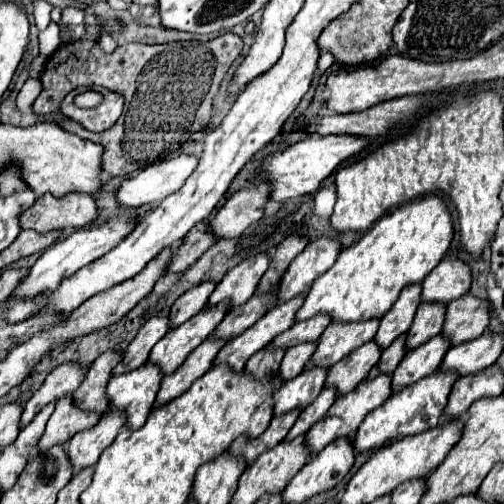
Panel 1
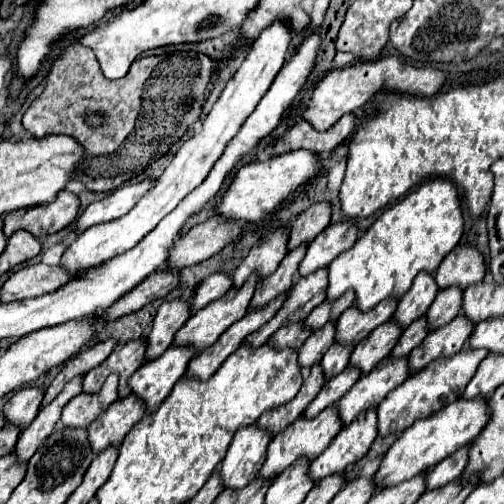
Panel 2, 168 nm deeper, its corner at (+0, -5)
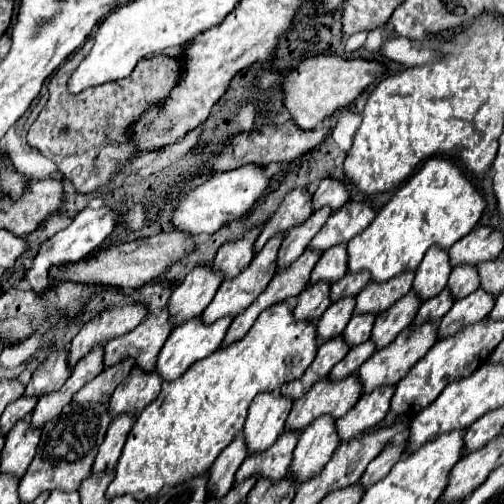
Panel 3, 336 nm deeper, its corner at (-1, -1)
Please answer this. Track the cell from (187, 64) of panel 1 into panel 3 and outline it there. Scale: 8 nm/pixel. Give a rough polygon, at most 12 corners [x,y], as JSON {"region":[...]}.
{"region":[[93,40],[49,80],[29,146],[77,192],[141,154],[133,126],[177,86],[183,60],[71,94]]}

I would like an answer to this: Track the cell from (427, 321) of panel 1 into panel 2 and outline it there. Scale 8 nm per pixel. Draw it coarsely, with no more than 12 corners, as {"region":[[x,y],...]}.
{"region":[[442,288],[428,310],[430,330],[460,314],[462,290]]}

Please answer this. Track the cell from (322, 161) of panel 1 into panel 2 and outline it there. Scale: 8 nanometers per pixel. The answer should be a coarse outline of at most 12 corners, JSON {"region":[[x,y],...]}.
{"region":[[314,152],[250,162],[214,214],[258,222],[320,172]]}

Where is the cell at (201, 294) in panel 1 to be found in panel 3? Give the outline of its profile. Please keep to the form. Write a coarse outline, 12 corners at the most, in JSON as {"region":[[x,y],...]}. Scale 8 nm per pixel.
{"region":[[253,228],[241,240],[219,248],[213,272],[239,276],[255,256]]}

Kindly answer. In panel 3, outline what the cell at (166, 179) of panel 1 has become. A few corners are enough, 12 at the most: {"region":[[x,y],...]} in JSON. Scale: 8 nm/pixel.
{"region":[[83,208],[43,242],[31,288],[49,290],[49,268],[77,262],[113,232],[117,212]]}

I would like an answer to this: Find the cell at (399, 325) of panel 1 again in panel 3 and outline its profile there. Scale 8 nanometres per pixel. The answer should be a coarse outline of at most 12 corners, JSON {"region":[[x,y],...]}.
{"region":[[431,248],[415,270],[413,292],[421,302],[447,286],[447,252]]}

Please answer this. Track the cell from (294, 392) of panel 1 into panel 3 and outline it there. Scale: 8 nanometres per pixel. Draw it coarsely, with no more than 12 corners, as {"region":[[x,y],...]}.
{"region":[[353,316],[343,340],[355,348],[369,340],[375,316]]}

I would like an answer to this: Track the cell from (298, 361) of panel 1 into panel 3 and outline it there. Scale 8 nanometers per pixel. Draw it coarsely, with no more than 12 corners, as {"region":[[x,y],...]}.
{"region":[[355,300],[331,304],[317,322],[317,340],[339,336]]}

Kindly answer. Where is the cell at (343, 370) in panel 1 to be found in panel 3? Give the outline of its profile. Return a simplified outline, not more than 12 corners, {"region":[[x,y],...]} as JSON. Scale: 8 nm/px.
{"region":[[409,292],[377,316],[371,340],[389,346],[411,324],[421,302]]}

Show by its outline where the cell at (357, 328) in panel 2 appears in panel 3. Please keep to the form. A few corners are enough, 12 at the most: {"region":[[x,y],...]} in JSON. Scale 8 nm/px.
{"region":[[397,276],[387,284],[367,284],[355,298],[353,314],[381,314],[413,284]]}

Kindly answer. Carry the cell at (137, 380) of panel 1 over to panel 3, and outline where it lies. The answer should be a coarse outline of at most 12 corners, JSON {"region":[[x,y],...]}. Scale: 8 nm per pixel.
{"region":[[233,318],[187,320],[169,334],[155,372],[177,380],[219,348]]}

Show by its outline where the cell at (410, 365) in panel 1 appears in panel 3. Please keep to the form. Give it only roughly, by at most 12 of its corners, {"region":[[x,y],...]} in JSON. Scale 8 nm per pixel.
{"region":[[481,288],[441,318],[437,340],[483,320],[495,298]]}

